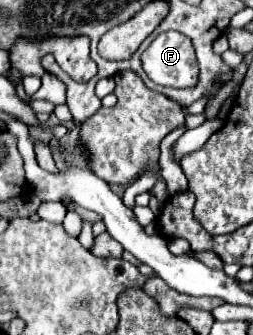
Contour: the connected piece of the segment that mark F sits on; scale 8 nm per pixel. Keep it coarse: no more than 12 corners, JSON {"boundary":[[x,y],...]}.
{"boundary":[[177,31],[159,33],[141,65],[153,83],[197,85],[193,45]]}

